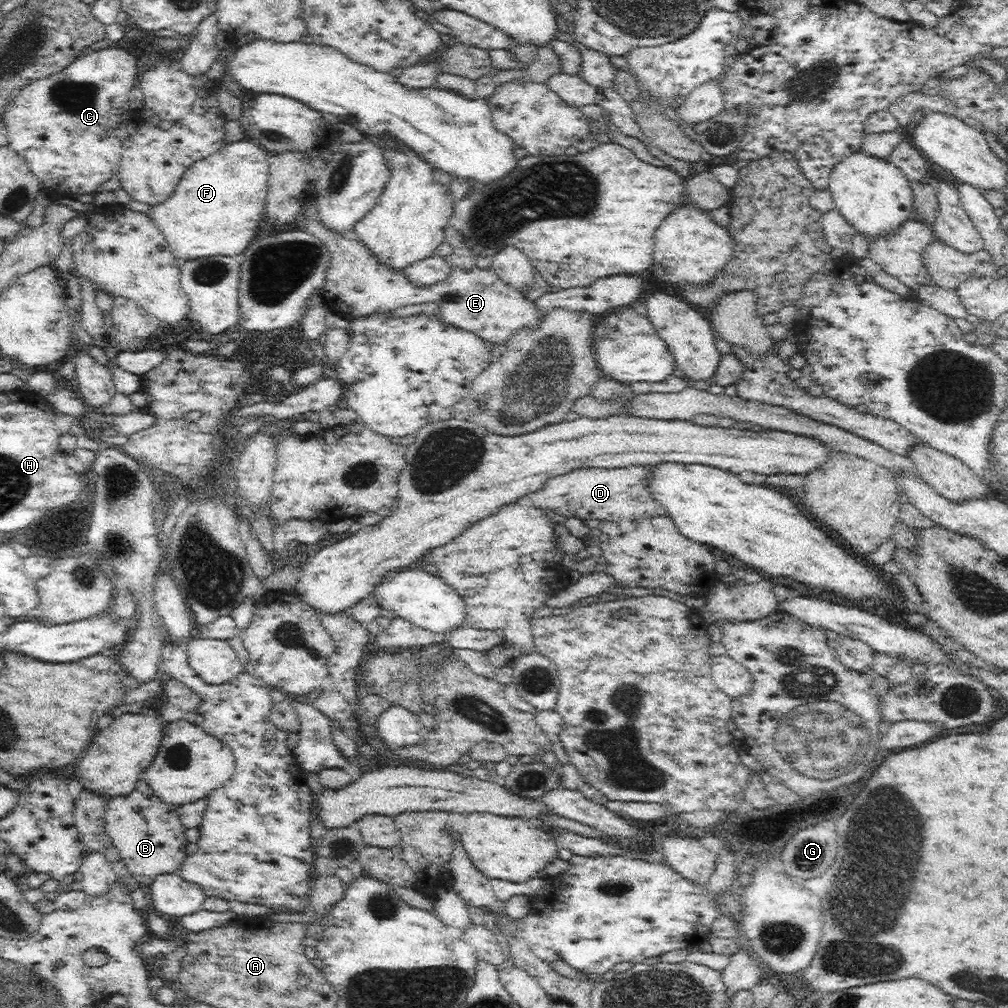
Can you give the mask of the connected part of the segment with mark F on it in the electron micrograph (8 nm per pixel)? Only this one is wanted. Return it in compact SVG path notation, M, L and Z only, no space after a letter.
M244 139L228 143L210 156L197 160L186 169L176 190L164 202L151 205L150 218L164 232L172 254L180 260L194 260L202 256L241 255L244 248L256 238L256 230L265 214L269 179L269 152L253 140Z

